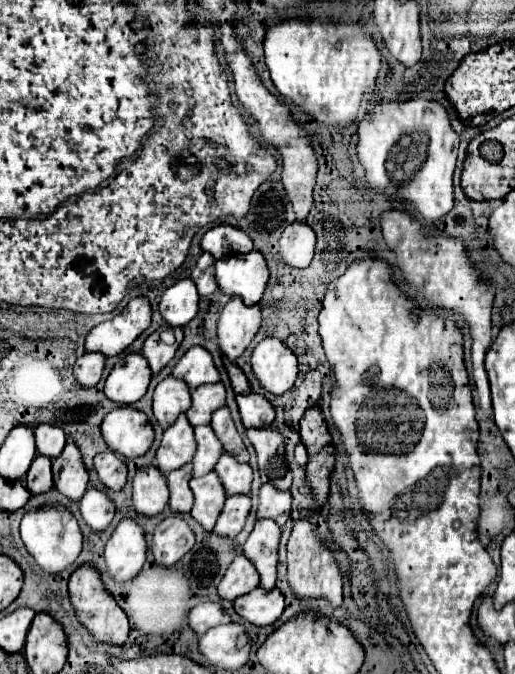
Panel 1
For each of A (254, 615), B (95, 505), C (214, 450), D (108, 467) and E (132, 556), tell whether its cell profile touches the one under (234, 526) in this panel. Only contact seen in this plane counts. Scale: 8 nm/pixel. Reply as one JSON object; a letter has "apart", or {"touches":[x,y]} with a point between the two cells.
{"A":"apart","B":"apart","C":"apart","D":"apart","E":"apart"}

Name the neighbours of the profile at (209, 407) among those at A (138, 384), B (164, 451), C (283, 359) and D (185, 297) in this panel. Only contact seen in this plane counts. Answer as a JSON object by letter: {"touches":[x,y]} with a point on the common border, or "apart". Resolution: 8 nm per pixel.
{"A":"apart","B":{"touches":[188,420]},"C":"apart","D":"apart"}

